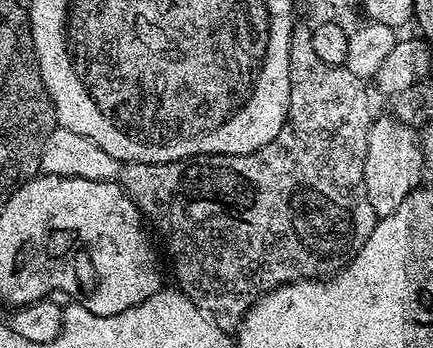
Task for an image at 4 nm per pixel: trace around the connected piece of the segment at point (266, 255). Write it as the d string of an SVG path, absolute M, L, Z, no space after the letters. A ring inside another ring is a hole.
M297 26L293 29L289 47L289 119L285 121L283 130L279 130L279 134L275 134L275 138L267 142L267 146L251 154L238 156L194 156L188 160L172 160L162 164L122 163L120 186L133 199L142 217L150 225L153 223L165 235L165 248L169 251L169 260L173 263L173 272L177 275L176 283L180 291L186 293L191 302L195 302L195 306L199 306L199 310L203 310L220 328L236 329L249 307L260 296L264 296L273 288L278 288L280 284L332 277L338 269L353 259L354 254L363 246L363 242L367 242L379 218L375 210L371 210L371 202L367 202L367 186L363 178L363 166L367 162L367 134L375 119L375 112L369 109L369 92L365 87L366 81L351 74L351 70L321 61L315 55L310 29Z

